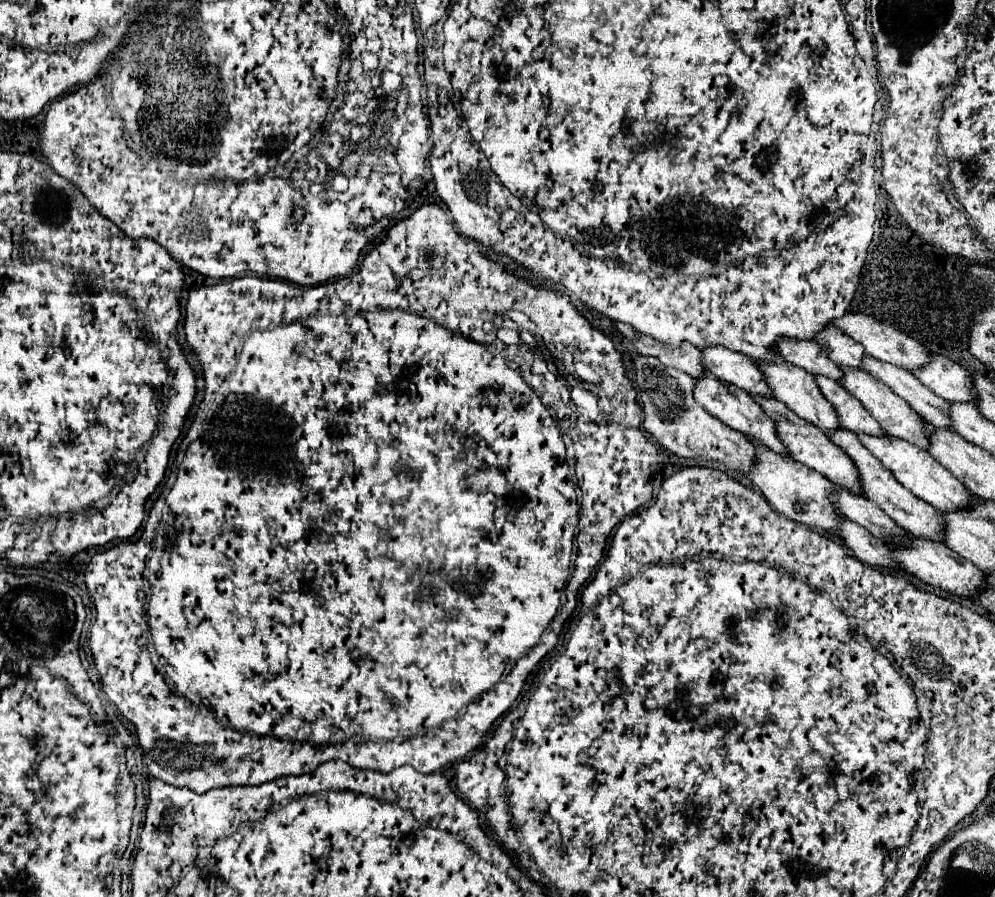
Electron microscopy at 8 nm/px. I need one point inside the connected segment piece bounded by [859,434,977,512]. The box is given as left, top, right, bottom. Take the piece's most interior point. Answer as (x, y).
(917, 471)

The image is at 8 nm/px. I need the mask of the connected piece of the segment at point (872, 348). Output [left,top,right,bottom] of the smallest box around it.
[833,312,931,370]

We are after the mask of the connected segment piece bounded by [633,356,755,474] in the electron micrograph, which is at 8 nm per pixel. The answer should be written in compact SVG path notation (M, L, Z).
M647 356L635 358L633 368L637 376L641 406L645 412L645 432L649 432L667 452L679 458L689 458L697 462L723 462L729 470L749 474L755 462L753 444L749 444L749 440L743 434L733 432L729 426L721 424L717 418L705 412L701 404L695 404L695 380L691 376L675 368L667 368L657 358Z

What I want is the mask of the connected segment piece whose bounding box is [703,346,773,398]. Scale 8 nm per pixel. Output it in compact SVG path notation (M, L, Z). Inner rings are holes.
M711 346L711 348L703 350L703 362L705 362L705 368L715 378L719 378L727 384L733 384L751 396L773 398L773 390L769 388L763 372L759 370L755 360L749 360L747 356L727 350L723 346ZM751 384L761 384L767 390L765 392L751 392L751 388L749 388Z

